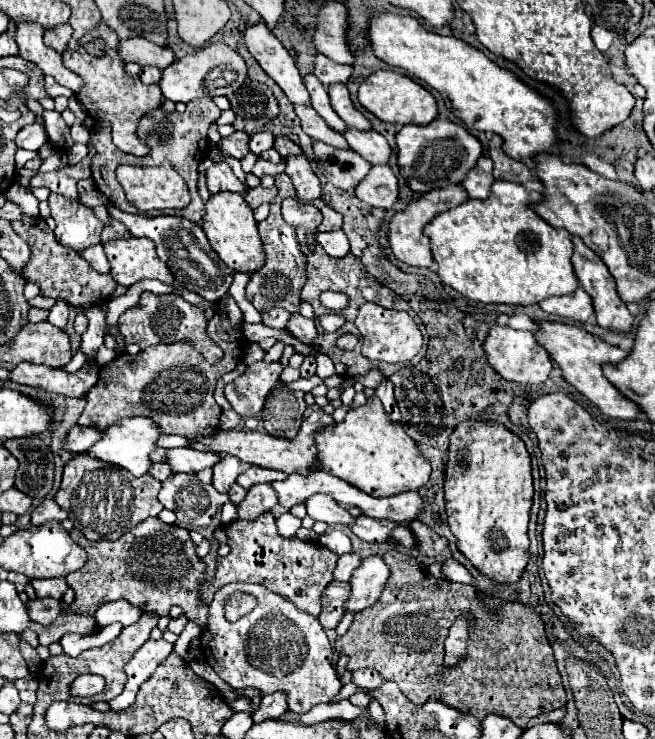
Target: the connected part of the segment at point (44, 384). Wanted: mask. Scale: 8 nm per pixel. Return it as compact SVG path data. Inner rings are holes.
M20 363L12 373L10 381L26 383L36 389L62 393L66 397L84 397L98 381L96 369L90 369L84 365L76 373L66 373L62 369L52 369L46 365L34 365L34 363Z

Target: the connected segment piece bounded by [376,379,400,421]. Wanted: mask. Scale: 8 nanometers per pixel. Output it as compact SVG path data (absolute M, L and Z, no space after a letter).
M384 379L376 387L376 397L382 401L384 409L388 411L392 421L400 421L400 409L396 409L396 399L394 397L394 385L390 379Z

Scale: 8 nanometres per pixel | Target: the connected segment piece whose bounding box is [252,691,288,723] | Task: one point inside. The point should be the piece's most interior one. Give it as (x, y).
(272, 706)

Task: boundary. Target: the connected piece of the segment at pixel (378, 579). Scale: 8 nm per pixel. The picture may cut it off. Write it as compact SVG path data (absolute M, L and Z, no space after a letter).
M378 555L366 557L350 579L352 593L350 593L350 599L346 601L346 609L362 611L362 609L374 605L374 601L380 597L380 591L386 585L388 577L390 577L390 571L382 557L378 557Z

